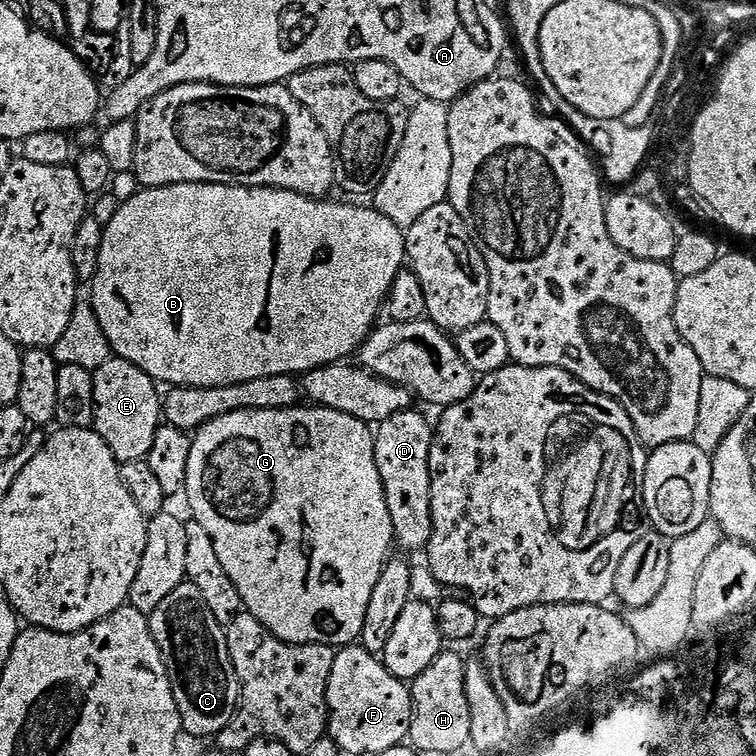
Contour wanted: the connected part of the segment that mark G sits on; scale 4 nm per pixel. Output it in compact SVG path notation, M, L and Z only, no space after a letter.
M297 406L287 408L286 410L238 410L230 414L222 414L210 422L206 422L201 428L197 428L192 436L192 449L190 450L190 466L186 472L186 482L184 483L184 492L188 496L188 504L192 507L191 515L202 527L205 528L206 534L214 538L214 550L218 550L218 559L222 566L226 566L226 574L238 586L238 594L242 598L244 608L252 613L258 622L262 622L271 630L280 640L285 640L288 644L330 644L333 646L352 646L357 643L362 634L362 626L366 622L366 606L370 606L370 594L374 594L374 586L378 586L378 578L382 574L385 564L390 559L390 553L394 548L394 537L392 535L392 519L390 510L386 504L386 494L384 493L384 483L378 472L378 462L376 461L376 438L373 429L366 422L358 418L350 418L350 414L342 414L342 410L330 410L319 406Z

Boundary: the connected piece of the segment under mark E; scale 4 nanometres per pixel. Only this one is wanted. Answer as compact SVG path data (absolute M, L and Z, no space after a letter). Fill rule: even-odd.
M110 358L101 368L95 369L94 431L104 439L106 446L110 446L120 464L142 460L150 454L150 446L154 446L154 436L162 423L162 392L159 390L157 381L151 380L129 360Z

